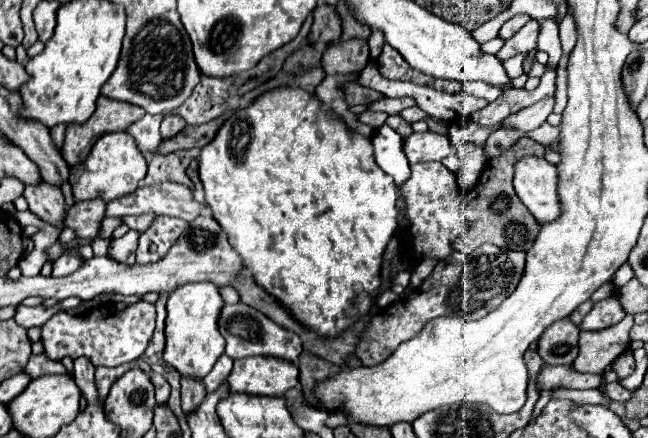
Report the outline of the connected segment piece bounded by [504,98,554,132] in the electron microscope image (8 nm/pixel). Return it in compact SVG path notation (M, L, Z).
M544 98L544 100L520 110L520 112L508 116L504 120L504 126L512 126L512 128L528 132L528 130L534 130L540 124L544 124L552 110L554 110L554 98Z

